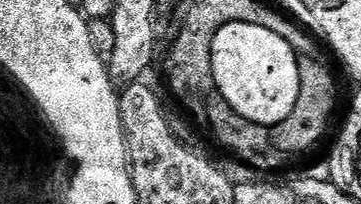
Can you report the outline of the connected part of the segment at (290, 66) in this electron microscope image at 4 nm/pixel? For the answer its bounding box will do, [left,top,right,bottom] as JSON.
[211,24,298,128]

